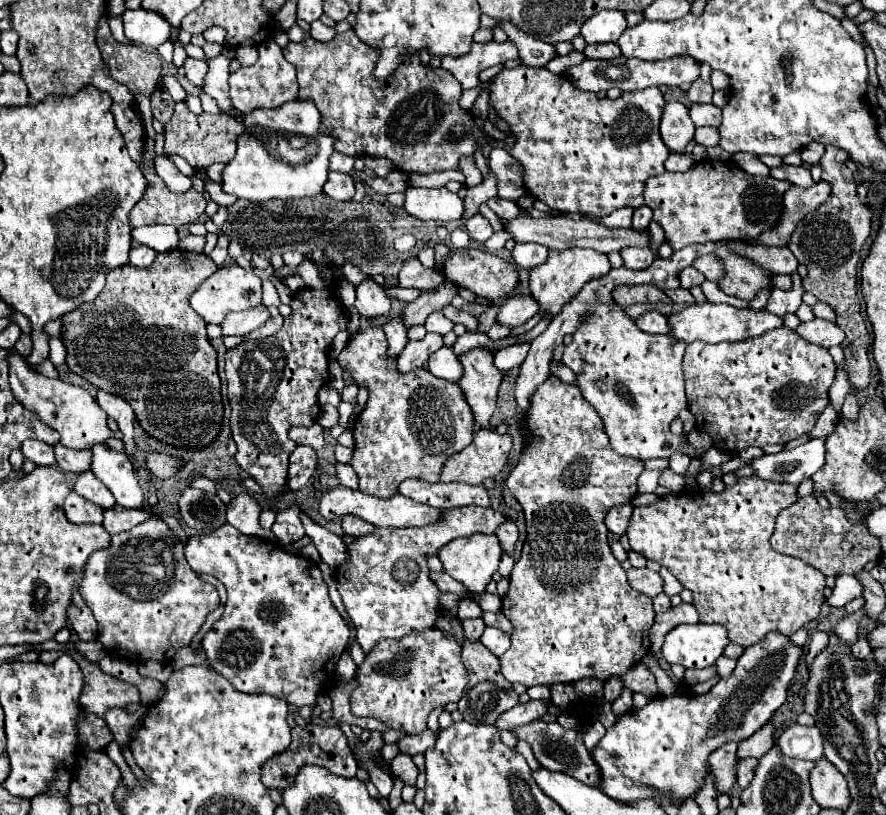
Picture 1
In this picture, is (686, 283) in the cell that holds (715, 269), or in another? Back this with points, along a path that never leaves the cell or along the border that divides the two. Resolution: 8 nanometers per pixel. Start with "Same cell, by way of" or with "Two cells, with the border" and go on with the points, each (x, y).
Two cells, with the border (692, 266), (705, 276), (705, 280)

